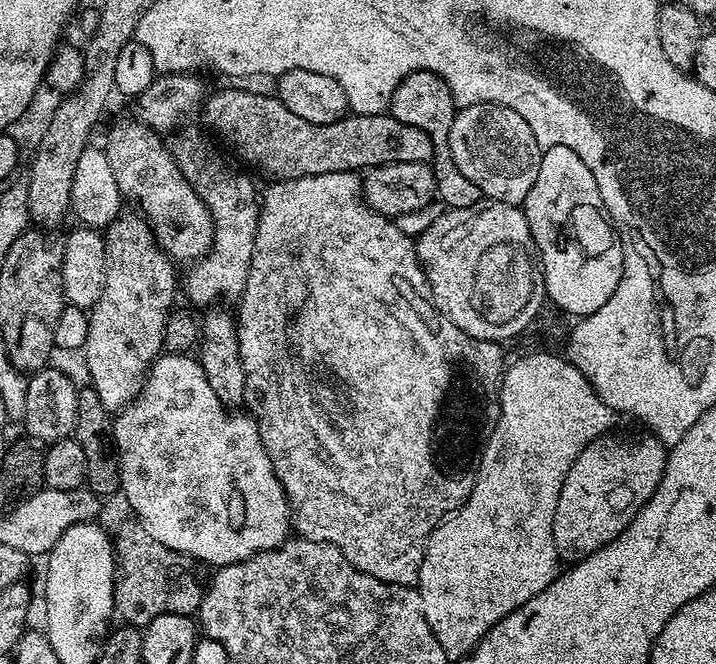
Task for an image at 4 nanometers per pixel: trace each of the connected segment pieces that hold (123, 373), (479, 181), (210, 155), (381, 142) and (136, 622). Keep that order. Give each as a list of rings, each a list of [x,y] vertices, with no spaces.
[[[121,211],[113,224],[108,225],[103,233],[104,257],[106,258],[106,278],[98,302],[88,312],[88,333],[82,349],[84,364],[88,367],[90,386],[102,398],[102,406],[110,414],[119,413],[140,393],[144,377],[156,357],[164,347],[164,331],[168,313],[173,311],[172,299],[178,296],[177,265],[170,259],[160,245],[147,219],[139,211]]]
[[[471,104],[459,109],[450,126],[448,135],[450,154],[454,158],[454,166],[478,186],[481,197],[507,204],[523,205],[526,194],[530,194],[530,186],[538,179],[538,166],[540,165],[540,153],[542,151],[538,138],[534,138],[534,130],[522,118],[522,114],[514,114],[501,104]]]
[[[187,128],[171,137],[172,156],[186,182],[190,182],[202,202],[206,202],[216,229],[211,250],[203,260],[197,260],[189,267],[192,269],[185,280],[183,277],[182,292],[188,295],[190,303],[204,310],[219,305],[222,302],[219,300],[235,301],[243,294],[246,278],[250,274],[250,258],[254,254],[254,238],[260,221],[262,200],[250,177],[235,172],[224,161],[223,154],[198,129]]]
[[[224,88],[205,99],[202,113],[207,124],[218,132],[246,161],[258,166],[266,175],[277,181],[297,180],[318,174],[331,172],[363,173],[369,168],[377,168],[383,164],[397,164],[398,162],[418,162],[428,164],[432,158],[432,143],[430,138],[418,126],[406,126],[395,120],[391,114],[378,116],[358,116],[349,114],[338,122],[329,124],[315,124],[305,122],[282,106],[275,95],[263,96],[260,92],[250,92],[238,88]]]
[[[131,522],[124,524],[117,532],[114,532],[115,545],[115,584],[113,586],[113,598],[116,603],[114,609],[117,617],[121,616],[123,623],[128,626],[143,626],[149,624],[158,614],[182,614],[192,616],[200,611],[200,597],[202,595],[202,584],[196,581],[192,573],[193,565],[189,557],[183,556],[181,552],[170,550],[170,546],[162,546],[150,530],[144,528],[143,523]]]

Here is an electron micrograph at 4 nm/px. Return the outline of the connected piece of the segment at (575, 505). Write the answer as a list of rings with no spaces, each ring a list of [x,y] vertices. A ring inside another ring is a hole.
[[[605,434],[592,440],[574,458],[570,470],[564,479],[564,485],[558,498],[558,506],[554,510],[554,546],[558,550],[561,561],[575,562],[584,560],[594,550],[606,546],[618,534],[627,530],[628,524],[642,510],[642,506],[654,494],[658,482],[662,482],[662,474],[666,470],[668,448],[657,436],[616,436]]]

